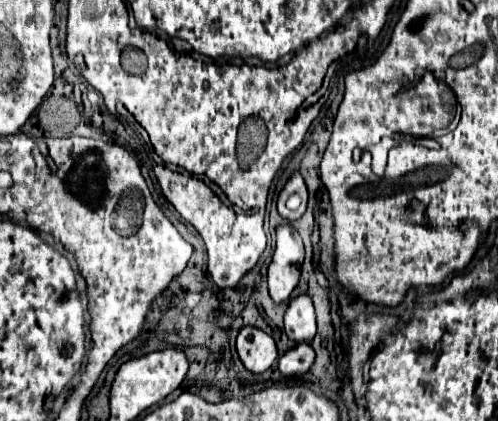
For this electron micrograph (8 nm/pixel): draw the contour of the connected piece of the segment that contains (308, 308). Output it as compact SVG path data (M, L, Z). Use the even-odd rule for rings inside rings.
M298 295L290 299L288 309L284 313L284 331L286 335L296 341L312 341L316 335L316 315L314 305L308 295Z

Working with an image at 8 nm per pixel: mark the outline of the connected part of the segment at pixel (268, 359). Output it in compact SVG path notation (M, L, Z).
M246 325L240 329L236 349L244 367L252 373L264 373L276 361L278 351L274 339L258 327Z

